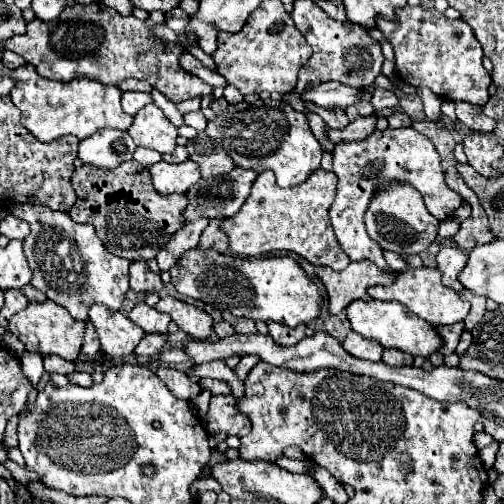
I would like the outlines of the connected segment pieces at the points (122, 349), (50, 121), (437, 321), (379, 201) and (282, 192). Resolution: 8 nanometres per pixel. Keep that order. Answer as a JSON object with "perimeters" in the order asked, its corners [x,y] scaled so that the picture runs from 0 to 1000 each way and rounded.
{"perimeters":[[[[183,603],[183,611],[175,611],[175,635],[194,659],[202,698],[222,710],[262,702],[270,683],[286,671],[278,647],[254,635],[254,627],[246,627],[242,619],[206,611],[206,603]]],[[[48,127],[16,147],[28,159],[20,183],[24,202],[44,222],[44,250],[60,258],[79,282],[103,282],[127,266],[155,270],[159,278],[183,270],[198,254],[234,254],[254,258],[262,230],[250,226],[238,210],[242,183],[230,171],[210,171],[175,155],[147,155],[143,163],[107,163],[83,155],[63,127]]],[[[837,528],[837,532],[806,532],[802,540],[794,540],[786,548],[786,556],[774,567],[738,567],[738,571],[730,571],[730,583],[742,595],[786,595],[786,599],[798,599],[825,627],[833,627],[837,635],[853,639],[857,647],[881,647],[881,643],[913,639],[933,619],[933,599],[913,595],[909,579],[901,579],[897,571],[885,571],[877,563],[873,536],[845,532],[845,528]]],[[[774,365],[738,397],[726,421],[726,452],[738,476],[790,508],[833,504],[869,468],[869,437],[845,417],[833,381],[810,365]]],[[[627,333],[603,365],[583,373],[556,373],[548,365],[544,341],[520,341],[476,413],[476,421],[440,440],[440,456],[456,472],[456,496],[472,508],[520,508],[544,496],[571,496],[607,512],[623,528],[655,528],[659,536],[679,536],[694,524],[683,504],[667,464],[655,448],[651,417],[667,389],[667,345],[643,333]]]]}

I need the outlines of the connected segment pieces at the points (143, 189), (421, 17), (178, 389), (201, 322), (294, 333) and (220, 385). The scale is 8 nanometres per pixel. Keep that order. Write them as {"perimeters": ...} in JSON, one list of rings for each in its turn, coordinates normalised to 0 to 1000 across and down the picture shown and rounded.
{"perimeters":[[[[270,317],[246,321],[222,341],[163,325],[147,337],[143,369],[155,397],[135,417],[135,429],[147,440],[183,444],[214,500],[250,516],[310,512],[313,496],[333,484],[341,464],[369,444],[365,405],[373,405],[373,393],[365,385],[317,389],[302,369],[298,337]]],[[[806,12],[786,24],[786,40],[770,44],[762,36],[750,40],[750,56],[762,63],[762,71],[774,79],[782,91],[782,111],[786,111],[786,135],[794,151],[802,155],[806,167],[813,171],[845,171],[853,175],[865,190],[877,190],[885,198],[909,202],[933,202],[944,210],[960,210],[968,202],[968,171],[972,171],[972,147],[956,131],[956,95],[952,83],[940,75],[937,56],[929,56],[925,44],[917,40],[889,40],[881,28],[869,20],[841,20],[837,12]]],[[[317,730],[313,738],[313,750],[333,766],[333,774],[341,782],[349,782],[357,794],[381,794],[389,790],[401,770],[393,762],[385,762],[365,738],[357,734],[345,734],[345,730]]],[[[325,587],[306,611],[337,623],[353,651],[385,675],[409,675],[421,663],[421,627],[389,607],[365,603],[341,587]]],[[[532,643],[532,667],[560,687],[583,687],[591,683],[607,663],[607,643],[595,643],[595,651],[563,651],[563,643]]],[[[405,750],[405,754],[397,754],[397,766],[405,774],[413,774],[417,782],[425,782],[425,786],[452,786],[456,782],[456,766],[448,758],[437,758],[437,754]]]]}

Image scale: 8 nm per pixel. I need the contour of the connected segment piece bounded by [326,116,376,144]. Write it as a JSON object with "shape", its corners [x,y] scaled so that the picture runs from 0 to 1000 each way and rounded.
{"shape":[[[726,230],[726,234],[706,234],[679,258],[647,258],[651,274],[659,286],[675,282],[702,282],[702,278],[722,278],[738,258],[746,254],[746,230]]]}

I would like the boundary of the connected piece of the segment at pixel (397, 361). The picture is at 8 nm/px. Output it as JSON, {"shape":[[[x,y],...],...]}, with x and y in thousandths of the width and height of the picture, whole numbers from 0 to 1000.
{"shape":[[[762,694],[758,718],[770,726],[817,726],[817,706],[794,698],[794,694]]]}

